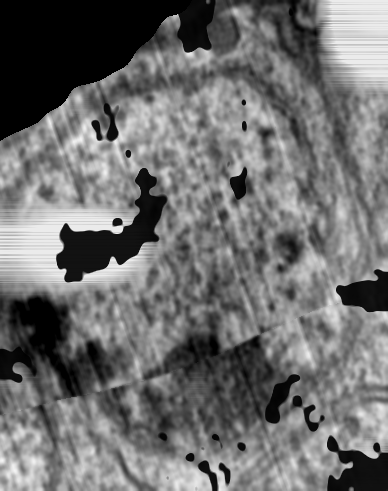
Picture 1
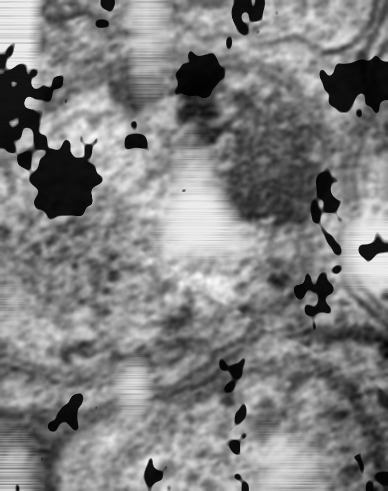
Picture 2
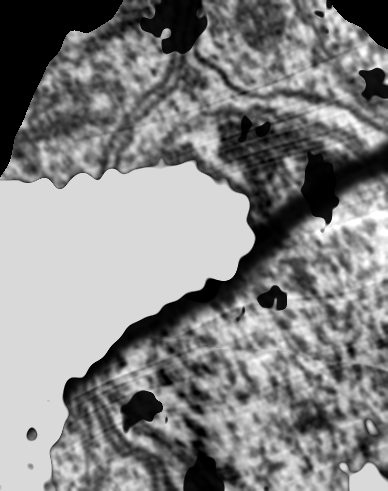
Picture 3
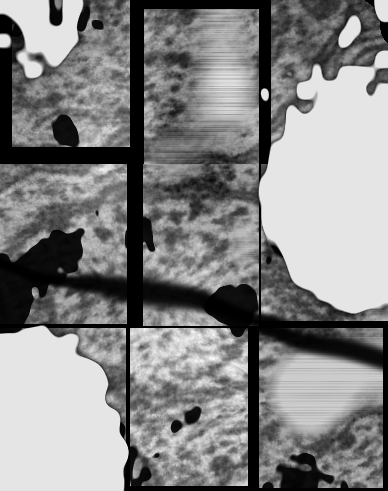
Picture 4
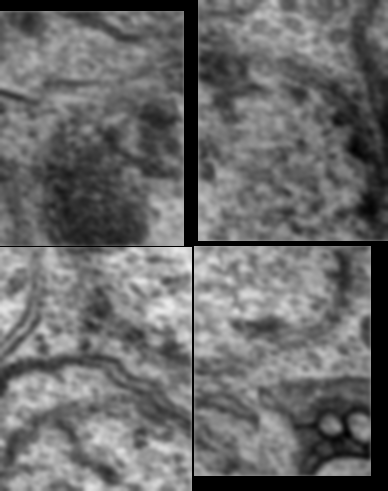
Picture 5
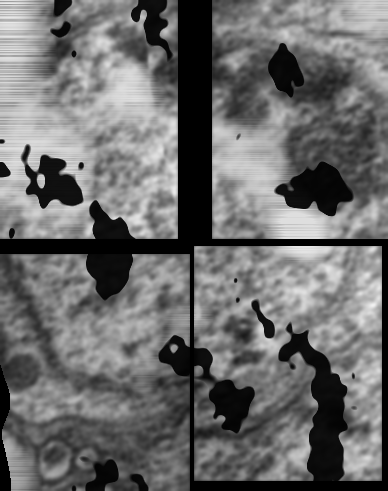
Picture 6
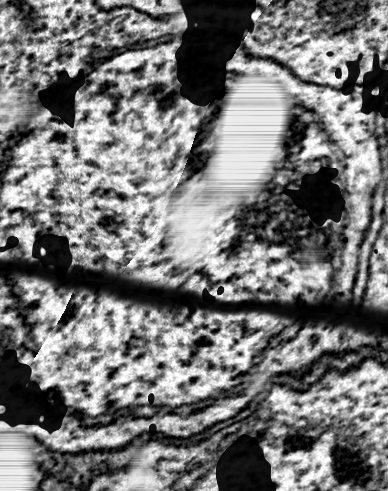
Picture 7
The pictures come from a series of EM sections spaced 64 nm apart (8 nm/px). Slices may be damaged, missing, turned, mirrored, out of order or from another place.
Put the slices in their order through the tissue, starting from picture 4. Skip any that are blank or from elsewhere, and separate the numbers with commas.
4, 5, 2, 1, 6, 7, 3

